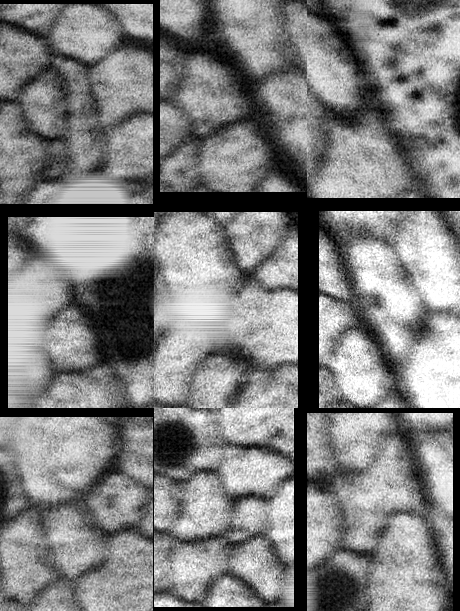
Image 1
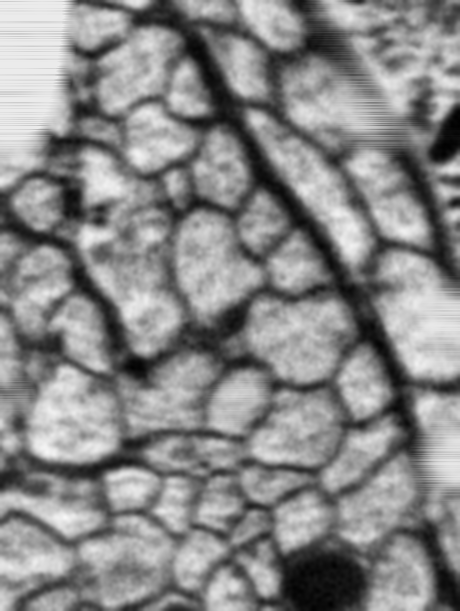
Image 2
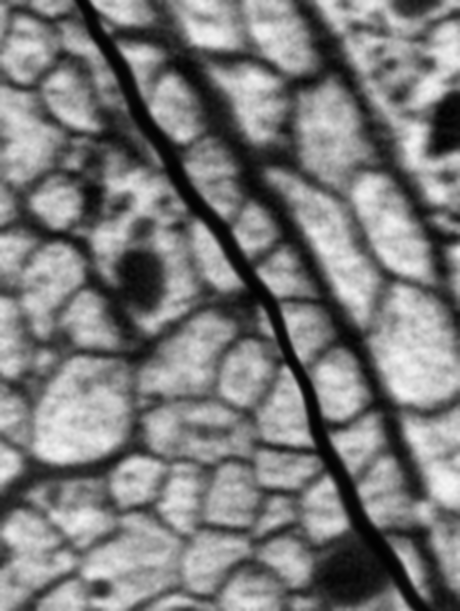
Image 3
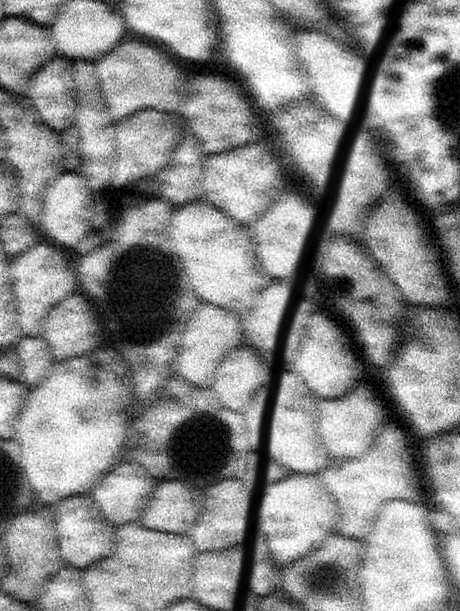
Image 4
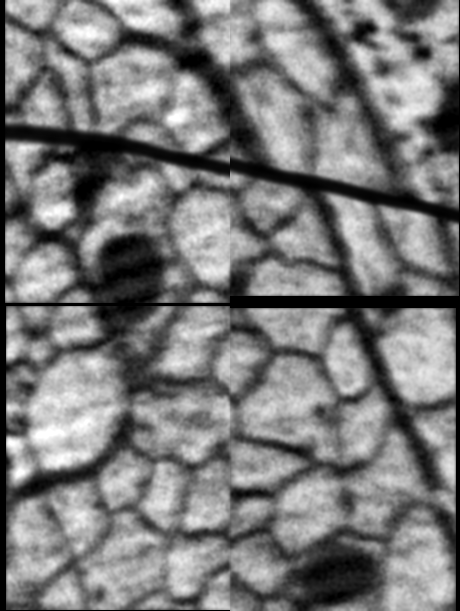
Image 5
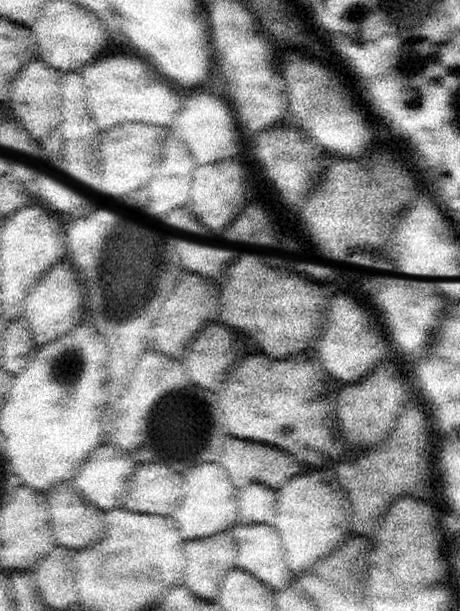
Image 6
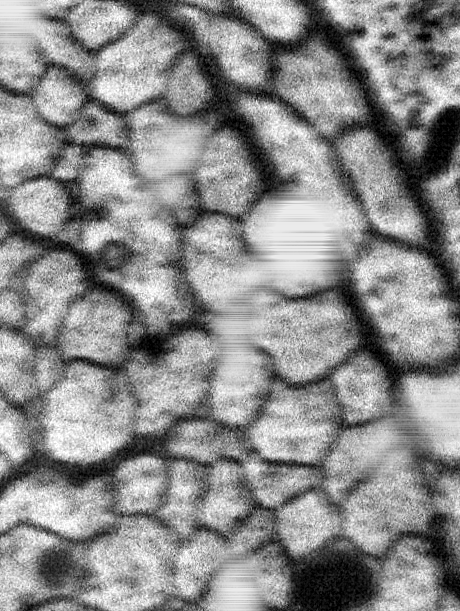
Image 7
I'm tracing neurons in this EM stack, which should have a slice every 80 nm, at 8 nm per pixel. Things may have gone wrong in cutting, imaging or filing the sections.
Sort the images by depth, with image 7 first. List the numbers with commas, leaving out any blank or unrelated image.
7, 2, 3, 5, 1, 4, 6

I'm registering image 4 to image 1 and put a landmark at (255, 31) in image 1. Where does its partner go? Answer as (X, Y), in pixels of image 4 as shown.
(257, 48)

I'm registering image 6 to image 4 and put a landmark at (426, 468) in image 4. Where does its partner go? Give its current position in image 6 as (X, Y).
(441, 460)

